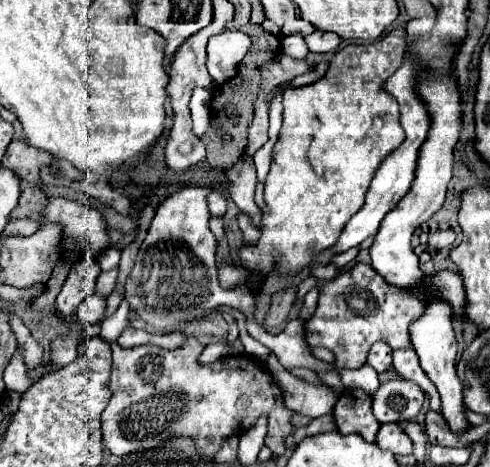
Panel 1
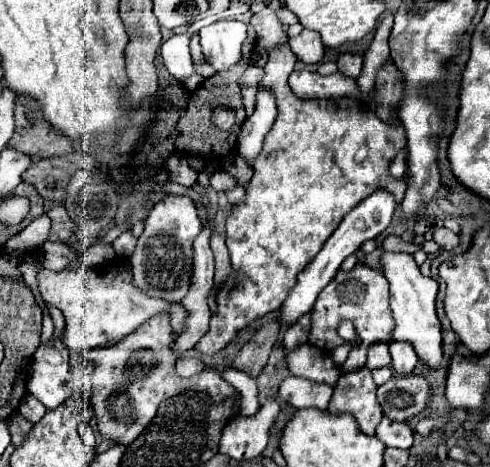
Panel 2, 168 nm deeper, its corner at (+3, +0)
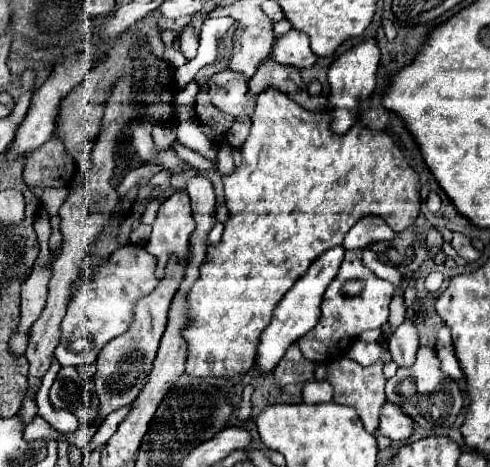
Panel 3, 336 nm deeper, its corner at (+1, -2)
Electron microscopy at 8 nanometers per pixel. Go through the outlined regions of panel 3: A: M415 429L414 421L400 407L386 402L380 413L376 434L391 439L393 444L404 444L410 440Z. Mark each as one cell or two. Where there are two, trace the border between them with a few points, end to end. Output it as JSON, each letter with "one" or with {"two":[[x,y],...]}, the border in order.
{"A":"one"}

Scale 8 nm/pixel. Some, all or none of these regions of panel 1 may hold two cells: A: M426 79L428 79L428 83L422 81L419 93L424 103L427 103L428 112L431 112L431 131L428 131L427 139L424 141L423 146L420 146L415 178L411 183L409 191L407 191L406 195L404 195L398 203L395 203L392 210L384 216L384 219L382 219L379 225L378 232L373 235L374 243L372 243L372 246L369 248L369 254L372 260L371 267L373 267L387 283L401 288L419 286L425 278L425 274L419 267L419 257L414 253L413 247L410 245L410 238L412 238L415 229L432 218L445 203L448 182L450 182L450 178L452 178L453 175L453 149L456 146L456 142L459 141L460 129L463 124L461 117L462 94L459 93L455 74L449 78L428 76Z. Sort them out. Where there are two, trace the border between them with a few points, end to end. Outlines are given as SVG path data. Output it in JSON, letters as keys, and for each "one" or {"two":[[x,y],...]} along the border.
{"A":"one"}

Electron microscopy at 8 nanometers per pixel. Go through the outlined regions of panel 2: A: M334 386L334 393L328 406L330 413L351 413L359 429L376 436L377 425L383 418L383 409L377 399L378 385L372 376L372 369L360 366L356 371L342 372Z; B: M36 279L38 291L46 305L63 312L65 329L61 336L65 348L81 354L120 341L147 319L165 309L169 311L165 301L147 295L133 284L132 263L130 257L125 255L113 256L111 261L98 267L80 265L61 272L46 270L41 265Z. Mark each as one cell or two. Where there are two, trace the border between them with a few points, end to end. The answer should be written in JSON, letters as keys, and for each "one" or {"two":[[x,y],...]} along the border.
{"A":"one","B":"one"}

